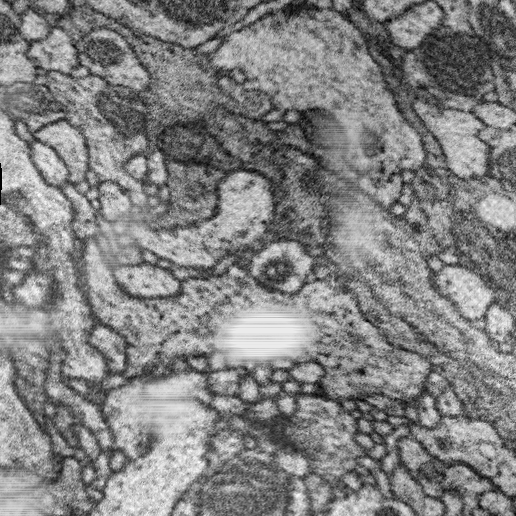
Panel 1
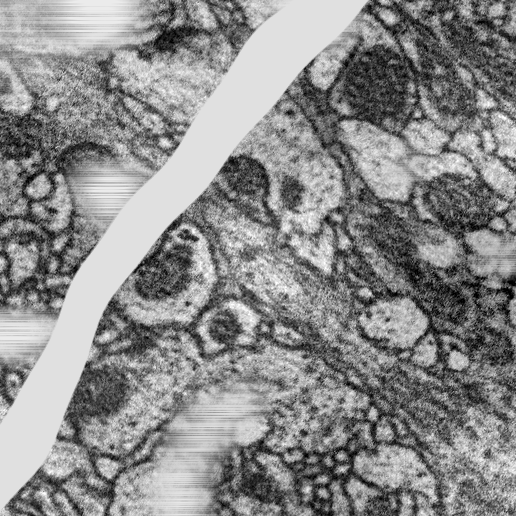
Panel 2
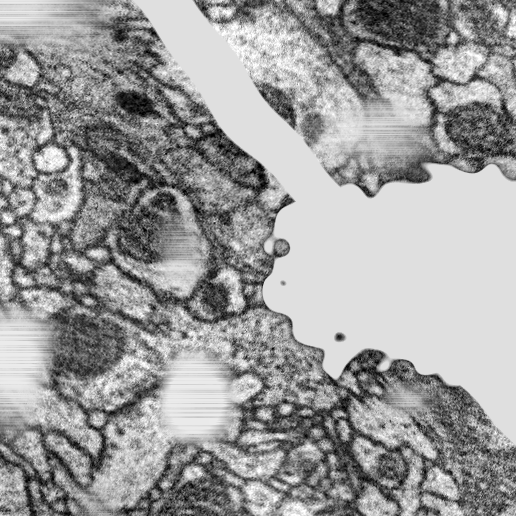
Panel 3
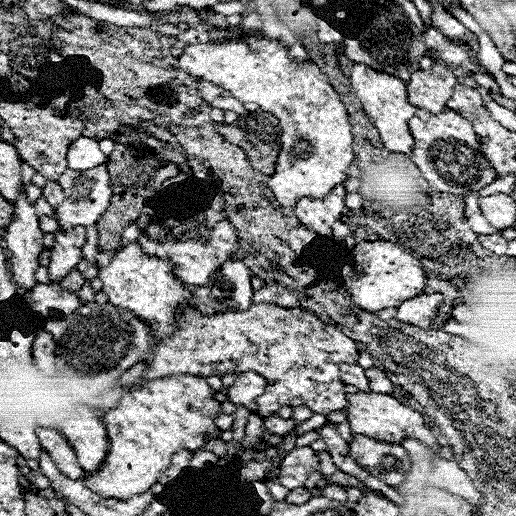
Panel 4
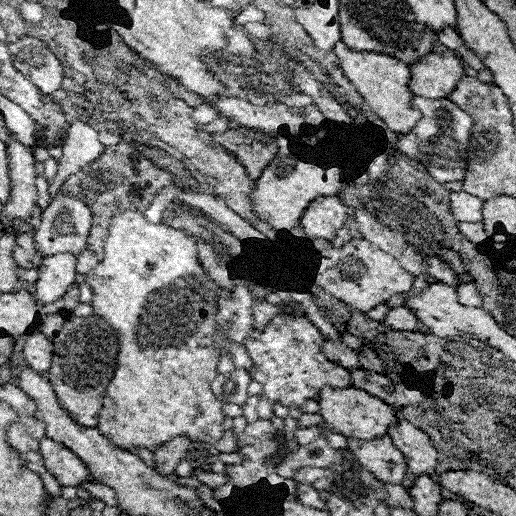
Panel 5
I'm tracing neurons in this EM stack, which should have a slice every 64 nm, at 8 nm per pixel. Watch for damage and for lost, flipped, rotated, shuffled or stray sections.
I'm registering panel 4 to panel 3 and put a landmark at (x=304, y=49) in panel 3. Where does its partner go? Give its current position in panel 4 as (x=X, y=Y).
(x=307, y=72)

